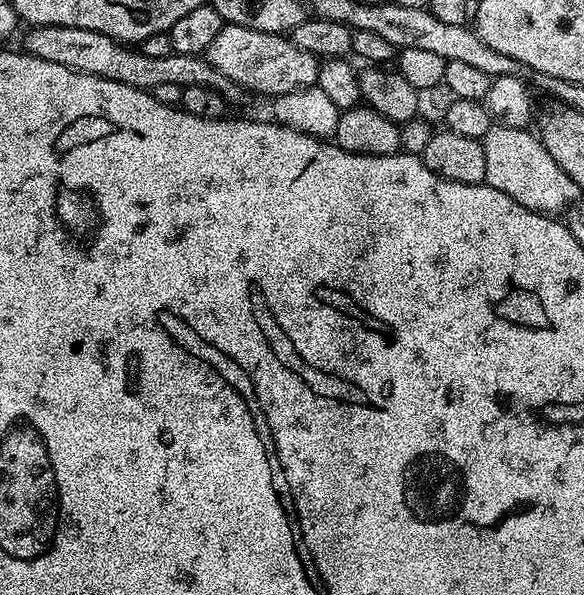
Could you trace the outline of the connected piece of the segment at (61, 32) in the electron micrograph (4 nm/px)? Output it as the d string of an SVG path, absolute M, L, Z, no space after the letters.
M70 25L29 26L27 30L28 32L24 35L24 44L22 44L23 50L34 57L42 57L42 61L54 61L54 65L66 65L75 71L85 71L87 75L97 75L103 79L125 83L131 87L151 89L165 83L172 83L183 88L190 85L206 85L207 87L213 87L219 95L224 96L225 100L228 101L232 101L232 98L238 94L238 88L234 81L222 77L222 73L218 73L218 69L214 69L214 65L210 65L207 58L198 55L178 55L173 53L166 57L146 57L143 49L121 43L119 39L112 39L109 35L103 35L94 29L78 29Z

